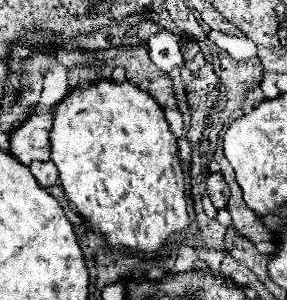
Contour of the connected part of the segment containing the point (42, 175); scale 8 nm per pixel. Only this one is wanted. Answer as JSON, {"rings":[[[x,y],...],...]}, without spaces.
{"rings":[[[32,161],[30,171],[36,177],[38,185],[46,187],[46,189],[52,187],[58,179],[58,171],[56,171],[56,165],[52,161]]]}

